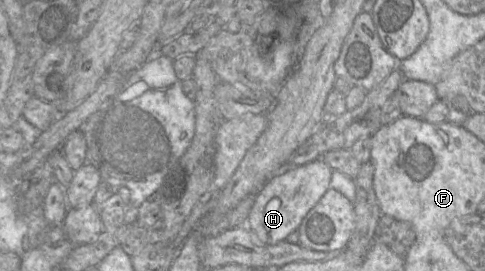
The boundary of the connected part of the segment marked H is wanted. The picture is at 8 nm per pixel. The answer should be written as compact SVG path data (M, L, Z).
M317 159L269 179L255 196L248 216L248 229L267 245L285 241L298 230L305 216L330 188L332 172L324 160Z

